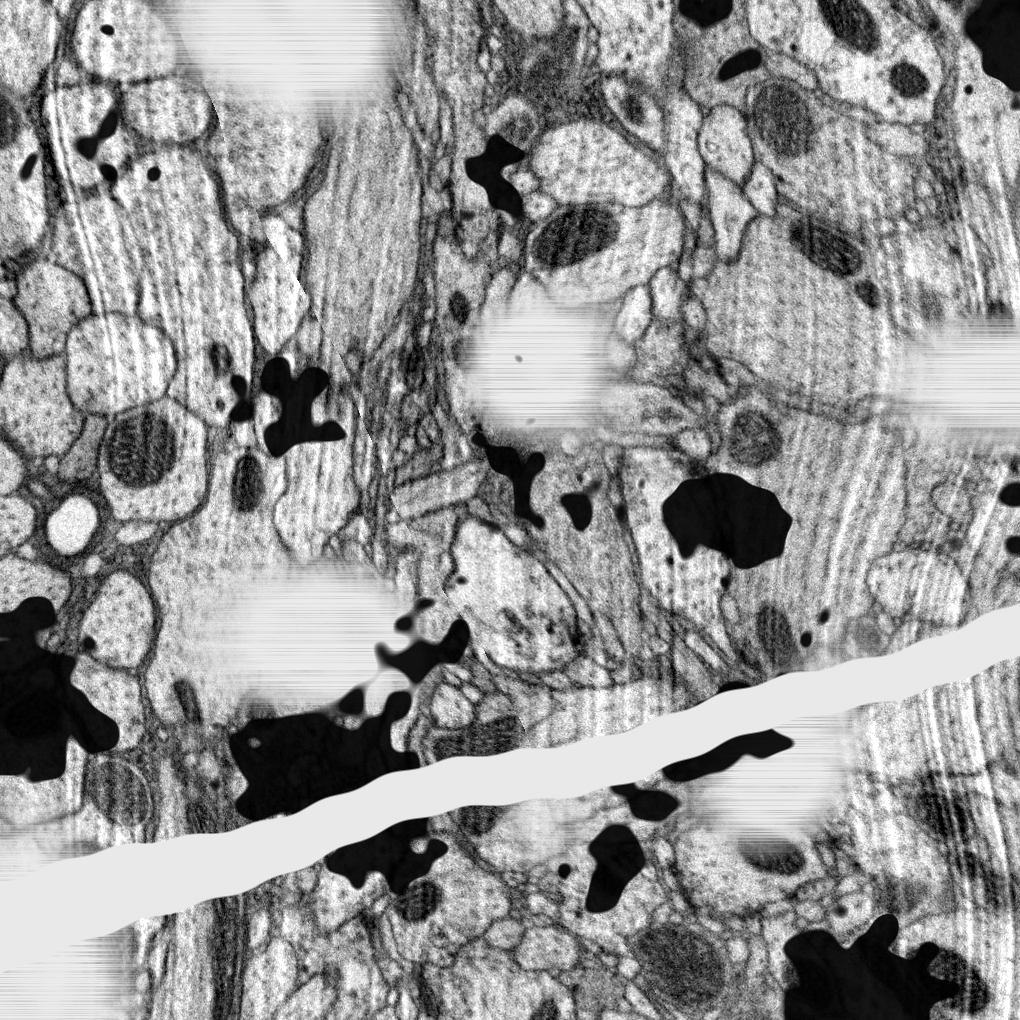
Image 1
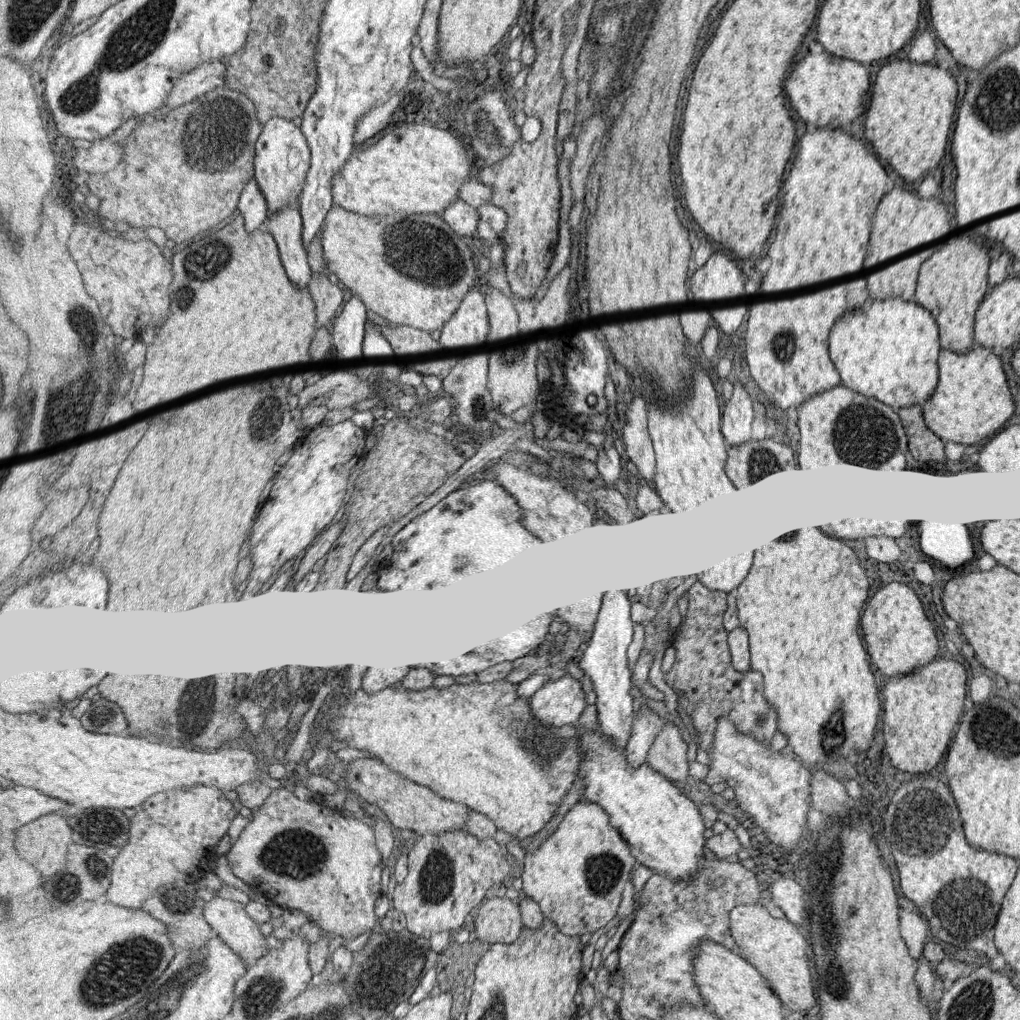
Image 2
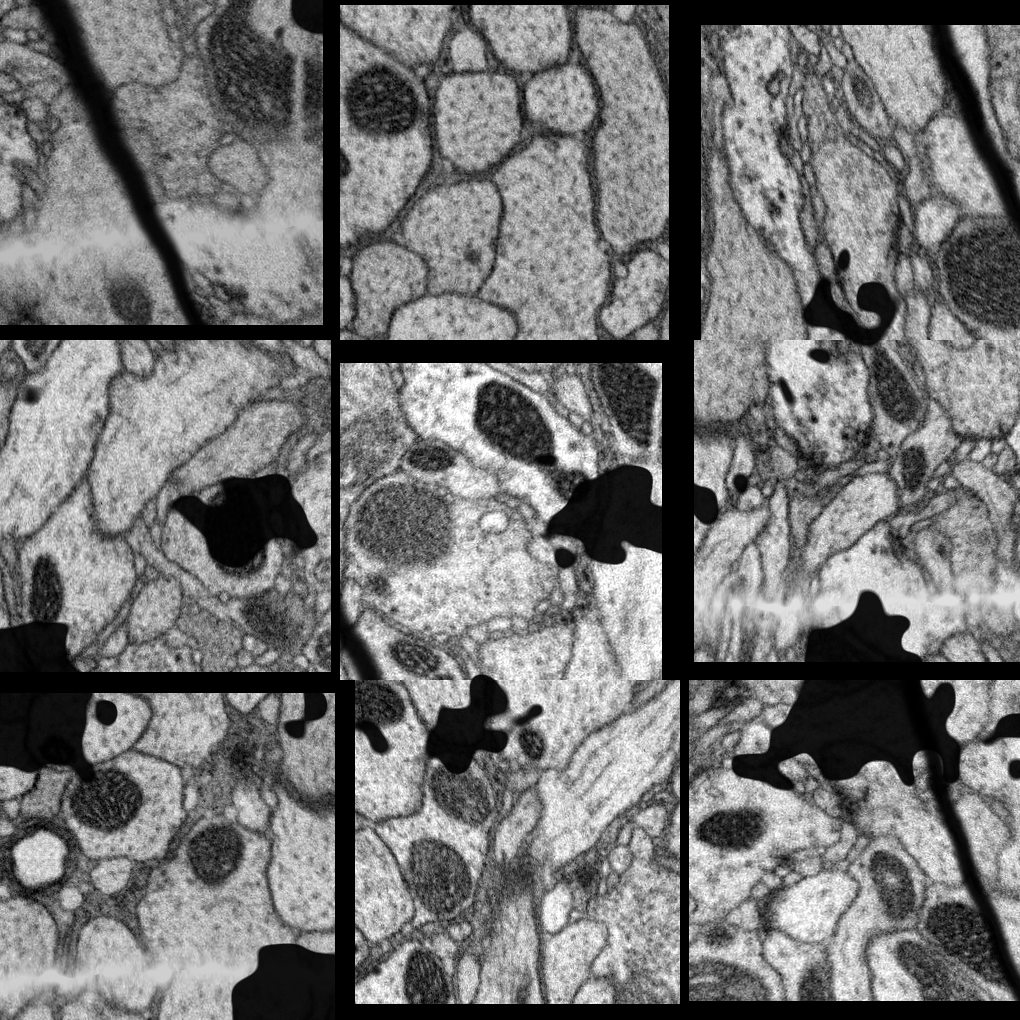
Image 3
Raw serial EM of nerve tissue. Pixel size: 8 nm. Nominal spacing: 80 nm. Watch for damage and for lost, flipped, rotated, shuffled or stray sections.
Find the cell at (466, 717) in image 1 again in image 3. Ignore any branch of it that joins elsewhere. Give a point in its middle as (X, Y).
(138, 358)

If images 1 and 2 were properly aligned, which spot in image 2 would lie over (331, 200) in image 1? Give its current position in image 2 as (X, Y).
(667, 230)

